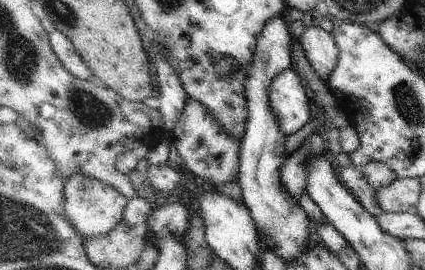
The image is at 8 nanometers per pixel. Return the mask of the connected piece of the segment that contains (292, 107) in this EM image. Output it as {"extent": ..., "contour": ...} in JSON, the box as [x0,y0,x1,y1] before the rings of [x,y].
{"extent":[271,67,317,135],"contour":[[[296,67],[281,73],[271,85],[271,103],[281,127],[287,135],[299,133],[313,121],[317,107],[313,105],[311,91]]]}

